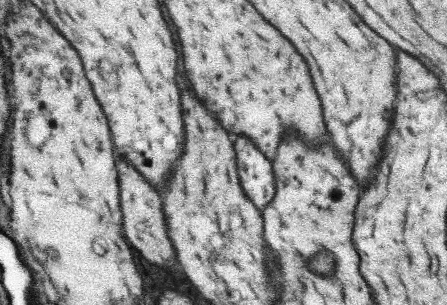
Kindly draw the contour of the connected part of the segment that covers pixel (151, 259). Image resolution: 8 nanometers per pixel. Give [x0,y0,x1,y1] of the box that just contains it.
[114,155,175,268]

